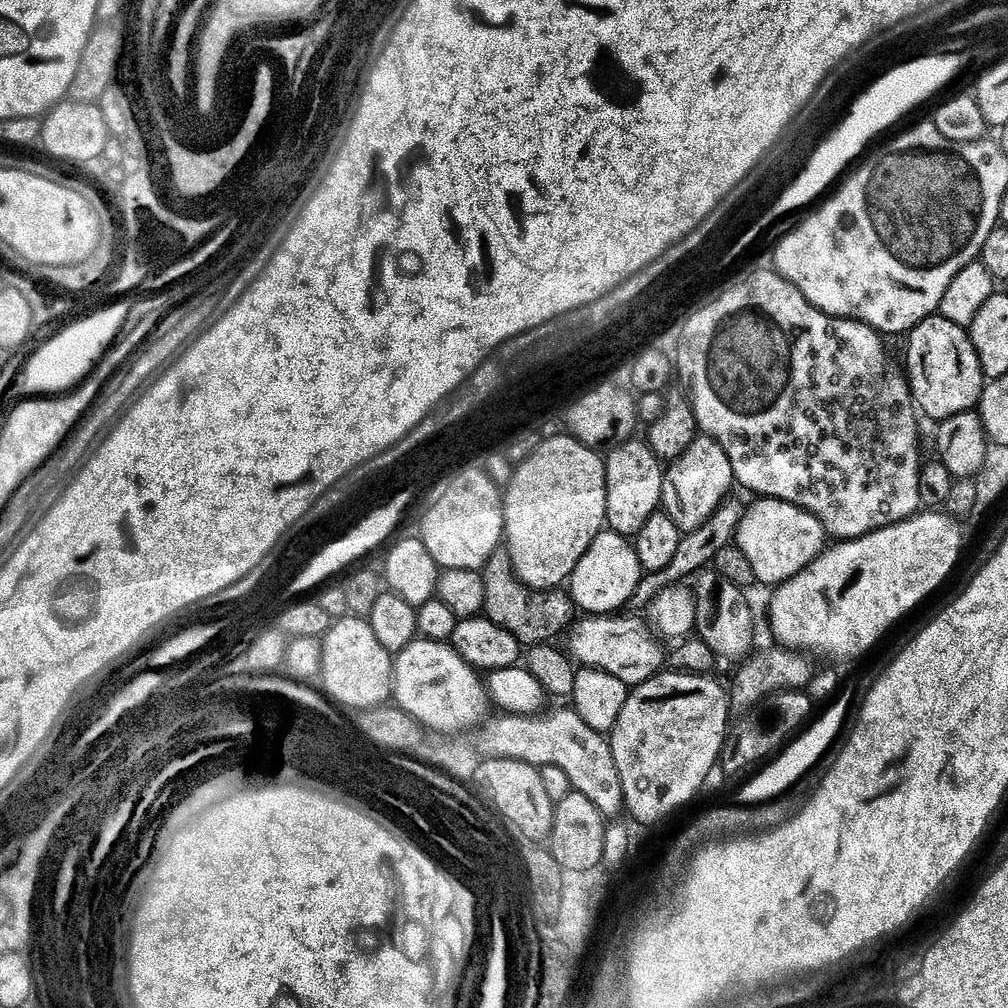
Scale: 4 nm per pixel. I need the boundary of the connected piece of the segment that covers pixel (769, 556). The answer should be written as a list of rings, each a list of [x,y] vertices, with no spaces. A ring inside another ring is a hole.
[[[760,498],[755,502],[757,504],[749,503],[745,507],[734,544],[746,554],[750,566],[754,566],[754,574],[761,585],[779,586],[820,557],[826,548],[826,533],[814,514],[798,506],[771,498]]]

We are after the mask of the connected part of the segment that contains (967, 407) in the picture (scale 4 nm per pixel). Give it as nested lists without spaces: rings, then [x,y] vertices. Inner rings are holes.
[[[939,314],[929,316],[907,333],[908,372],[906,379],[912,390],[915,407],[939,422],[954,414],[973,411],[980,403],[986,377],[972,345],[972,337],[962,326]]]

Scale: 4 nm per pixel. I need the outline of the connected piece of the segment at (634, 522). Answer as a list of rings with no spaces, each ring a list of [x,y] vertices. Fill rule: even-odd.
[[[647,439],[628,440],[625,444],[617,443],[612,453],[607,453],[604,469],[606,470],[606,510],[607,527],[619,536],[634,538],[638,530],[646,524],[646,518],[653,516],[661,507],[664,499],[664,474],[662,462],[652,452]]]

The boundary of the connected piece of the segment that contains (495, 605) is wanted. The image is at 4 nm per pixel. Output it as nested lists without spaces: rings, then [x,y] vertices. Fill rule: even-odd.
[[[498,550],[482,569],[486,596],[483,615],[494,626],[502,626],[522,646],[547,644],[555,641],[555,636],[565,626],[573,623],[574,605],[571,595],[564,590],[537,590],[527,588],[512,570],[507,551]]]

